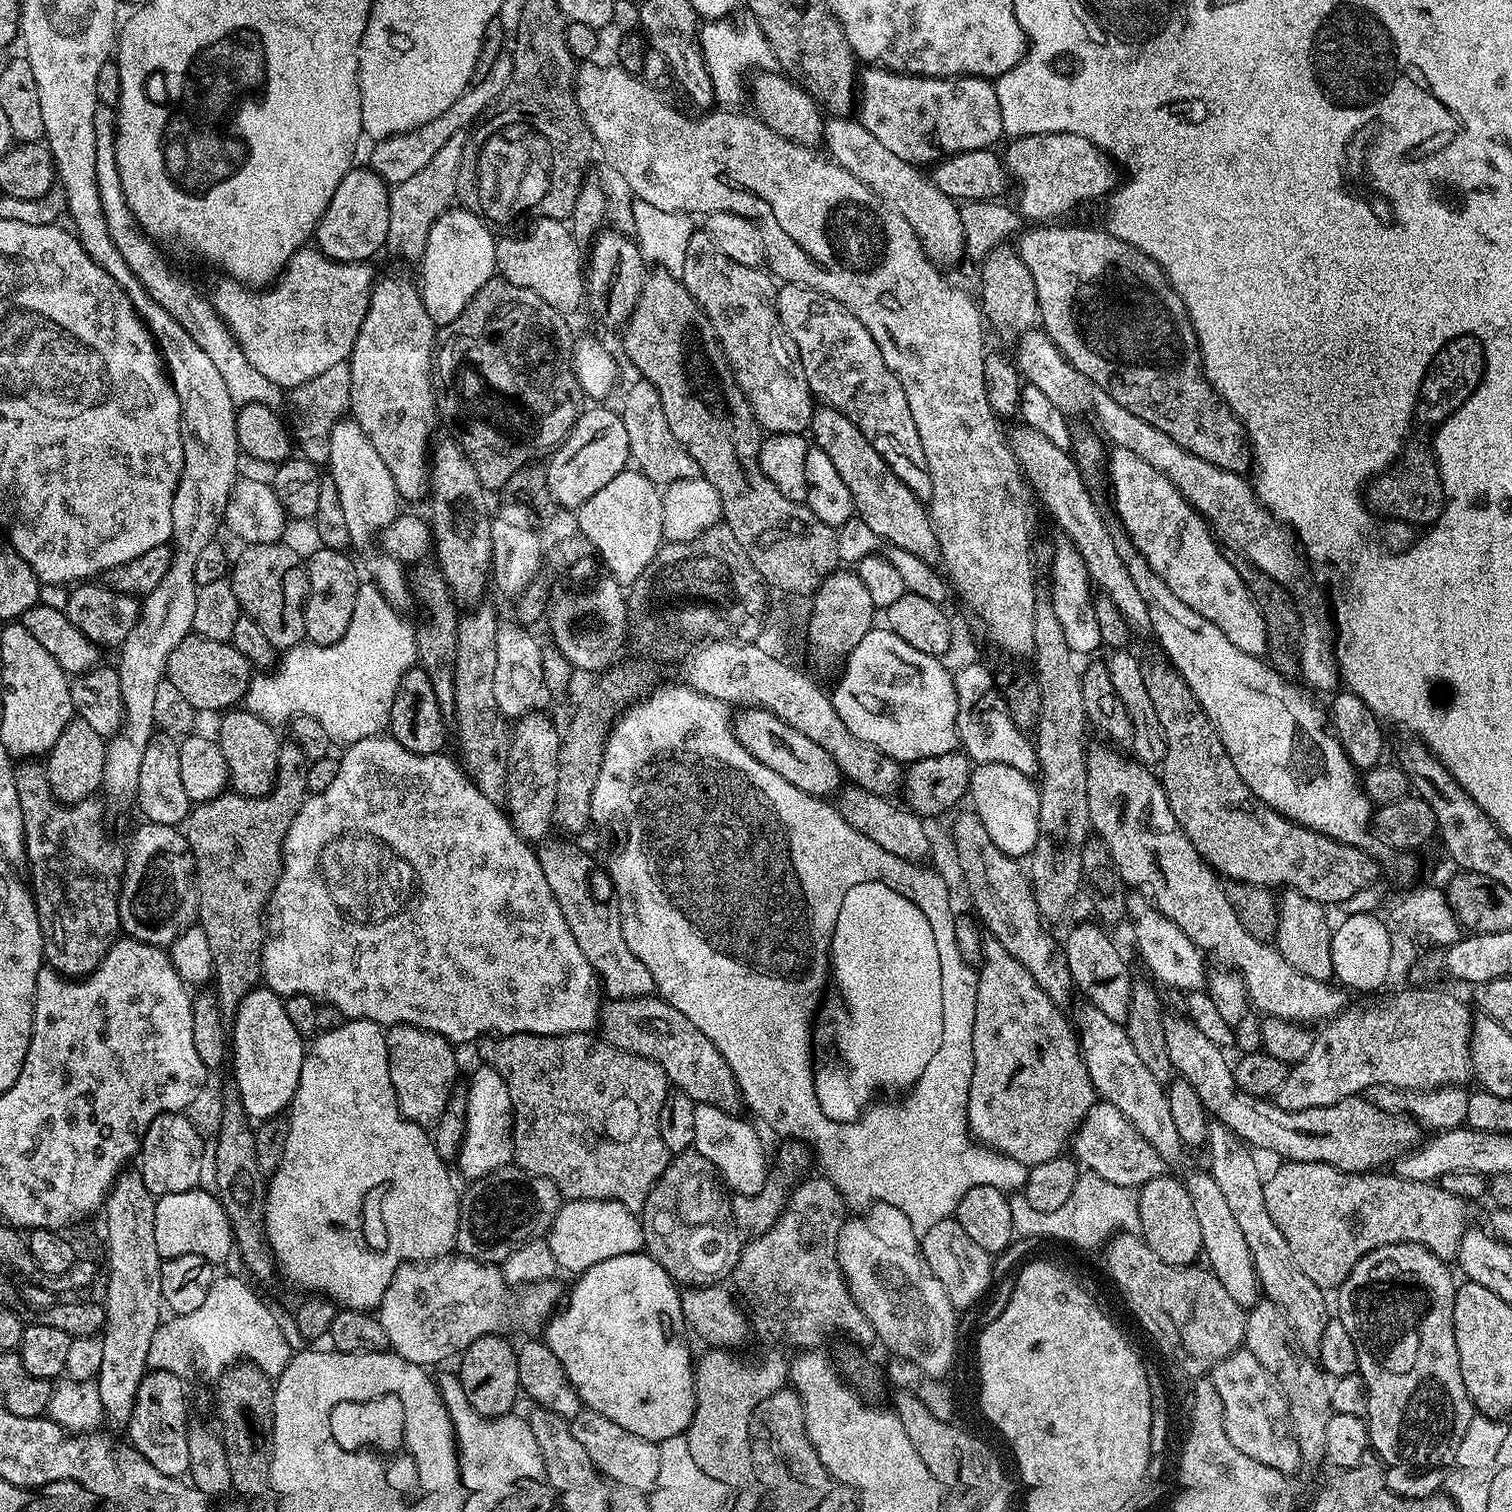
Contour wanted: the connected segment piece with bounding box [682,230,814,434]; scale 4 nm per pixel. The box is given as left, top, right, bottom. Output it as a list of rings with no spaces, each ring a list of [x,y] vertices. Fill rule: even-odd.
[[[696,230],[690,238],[682,279],[688,293],[696,299],[698,306],[702,306],[706,318],[710,318],[718,342],[732,367],[732,373],[736,376],[736,384],[744,391],[744,396],[752,407],[752,414],[760,423],[761,429],[768,434],[807,433],[812,426],[814,397],[806,382],[806,370],[802,370],[798,346],[794,346],[794,338],[790,338],[790,334],[782,326],[780,315],[776,312],[778,288],[773,277],[760,268],[742,266],[726,258],[726,254],[722,254],[713,246],[707,232]]]

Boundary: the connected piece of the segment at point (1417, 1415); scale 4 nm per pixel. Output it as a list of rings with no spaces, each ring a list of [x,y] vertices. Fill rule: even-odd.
[[[1387,1244],[1381,1248],[1376,1248],[1361,1258],[1335,1293],[1335,1296],[1337,1295],[1336,1304],[1334,1300],[1335,1311],[1336,1308],[1340,1311],[1337,1313],[1342,1326],[1346,1326],[1350,1338],[1354,1338],[1354,1346],[1358,1350],[1356,1367],[1360,1377],[1366,1382],[1366,1390],[1368,1391],[1366,1423],[1371,1451],[1373,1453],[1376,1451],[1377,1458],[1375,1457],[1375,1459],[1382,1465],[1382,1475],[1388,1489],[1400,1496],[1408,1496],[1411,1500],[1421,1500],[1423,1496],[1430,1496],[1441,1491],[1446,1480],[1445,1469],[1451,1465],[1454,1454],[1458,1450],[1458,1442],[1462,1442],[1462,1434],[1466,1434],[1466,1426],[1470,1426],[1474,1415],[1474,1405],[1468,1393],[1468,1387],[1466,1382],[1462,1382],[1458,1346],[1454,1342],[1454,1298],[1456,1297],[1458,1280],[1452,1277],[1452,1272],[1448,1268],[1451,1267],[1445,1261],[1439,1260],[1430,1249],[1421,1244]]]

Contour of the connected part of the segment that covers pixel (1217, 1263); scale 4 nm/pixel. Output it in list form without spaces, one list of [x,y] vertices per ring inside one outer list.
[[[1211,1171],[1188,1172],[1182,1176],[1182,1183],[1190,1194],[1190,1202],[1194,1204],[1194,1215],[1198,1218],[1198,1226],[1202,1226],[1202,1252],[1206,1257],[1210,1270],[1216,1275],[1216,1279],[1226,1286],[1226,1294],[1234,1298],[1246,1310],[1261,1299],[1260,1281],[1256,1278],[1256,1267],[1252,1261],[1250,1250],[1246,1246],[1246,1238],[1242,1238],[1242,1230],[1226,1203],[1226,1198],[1214,1182]]]

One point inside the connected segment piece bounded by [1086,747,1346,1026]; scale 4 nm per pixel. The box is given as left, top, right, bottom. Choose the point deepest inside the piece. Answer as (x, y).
(1128, 810)

